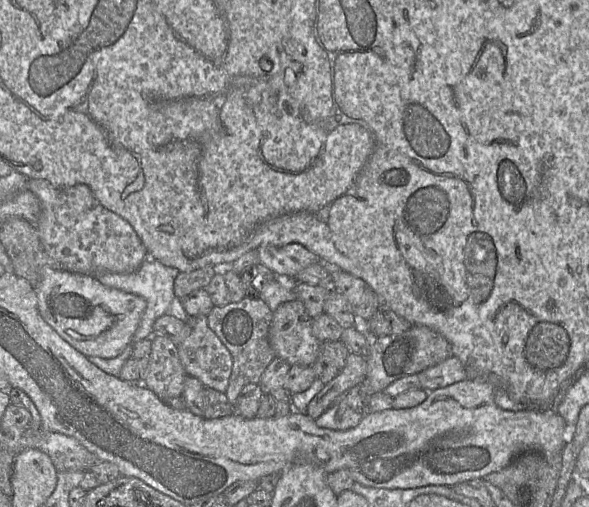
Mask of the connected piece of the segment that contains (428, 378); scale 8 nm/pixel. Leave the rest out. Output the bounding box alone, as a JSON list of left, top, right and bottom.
[417,356,467,391]

